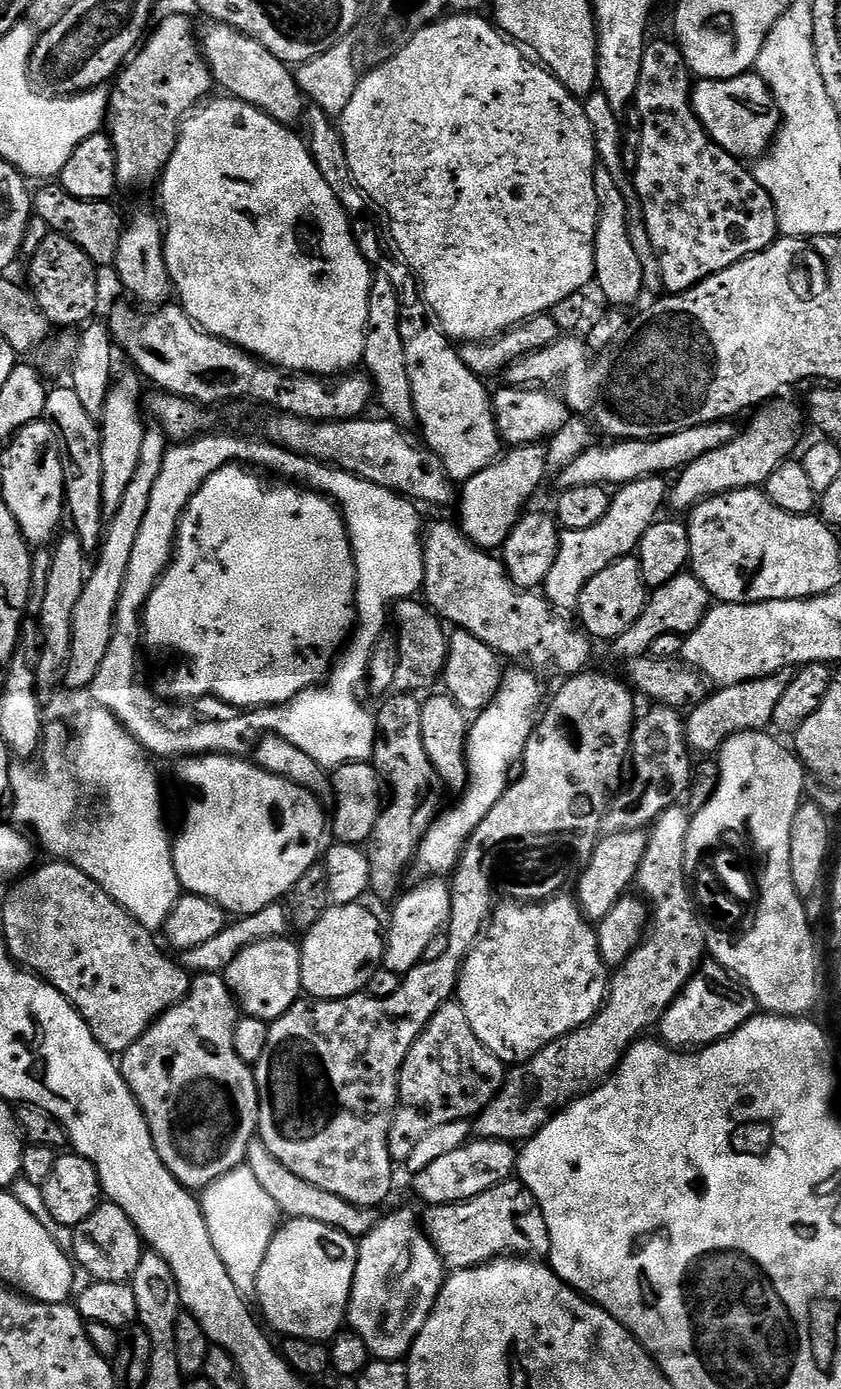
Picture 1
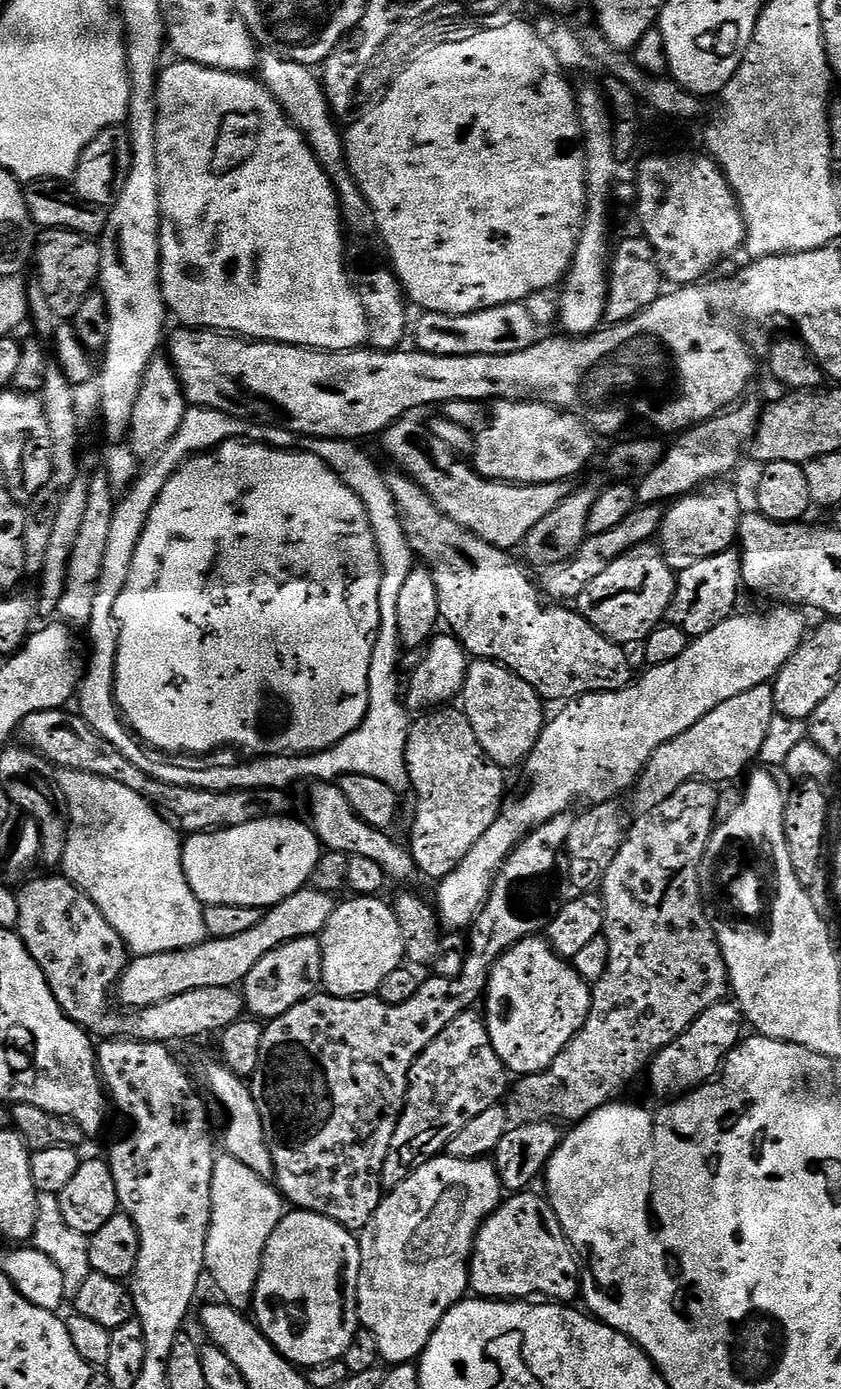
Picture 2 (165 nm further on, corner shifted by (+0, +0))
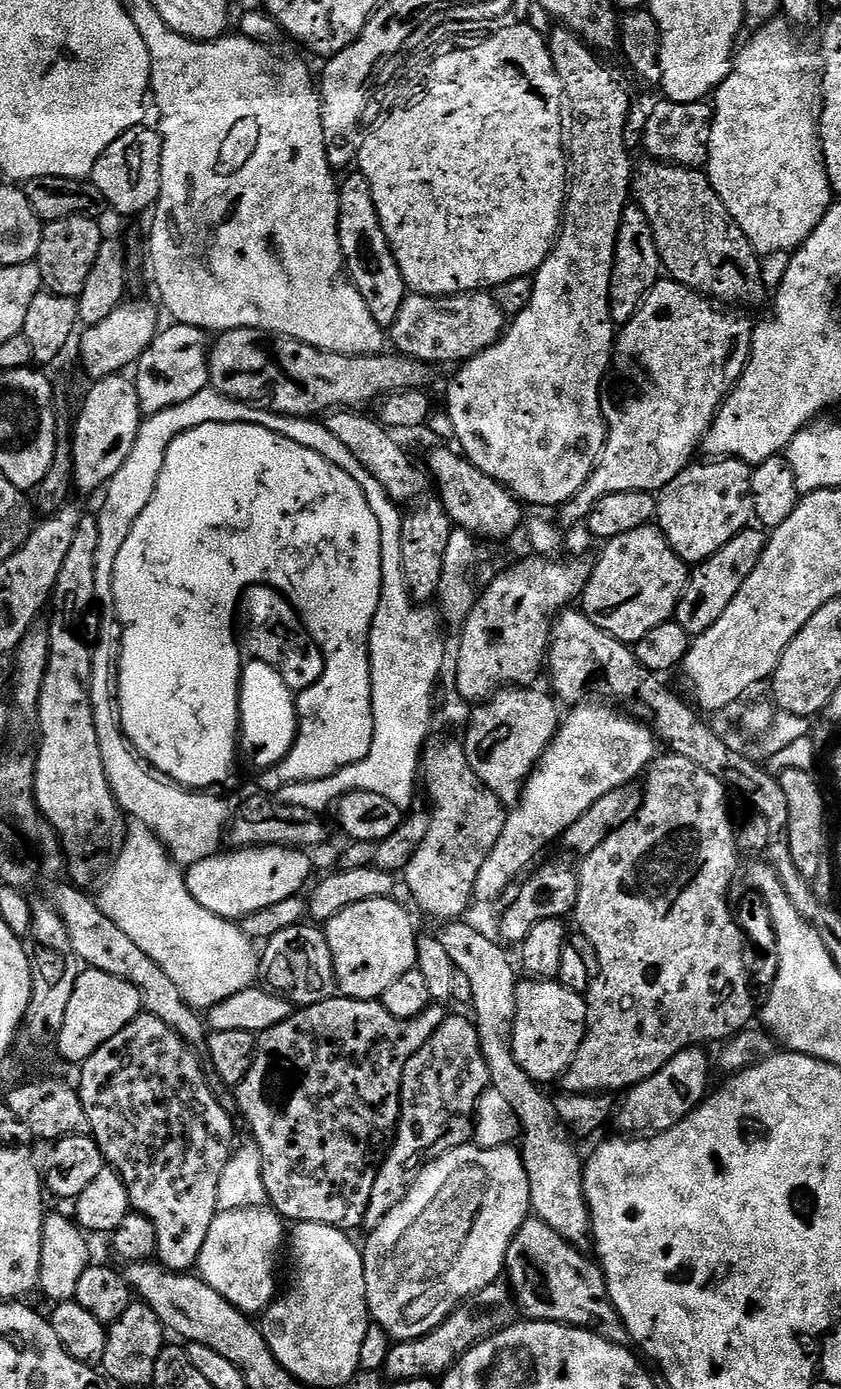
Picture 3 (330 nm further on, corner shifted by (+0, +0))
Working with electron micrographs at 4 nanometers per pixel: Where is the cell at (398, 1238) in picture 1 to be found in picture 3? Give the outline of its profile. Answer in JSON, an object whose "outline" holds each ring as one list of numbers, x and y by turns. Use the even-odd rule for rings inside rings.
{"outline":[[469,1142,462,1148,455,1148,446,1154,442,1154,434,1162,430,1162,420,1171,418,1178,413,1182,412,1188,386,1214,378,1227,371,1229,368,1245,363,1245,364,1253,364,1273,366,1274,366,1298,368,1299,368,1314,375,1323,386,1330,393,1341,417,1340,422,1338,427,1332,434,1331,439,1324,443,1324,449,1314,457,1308,463,1300,474,1295,478,1290,486,1286,497,1283,501,1279,508,1262,508,1251,518,1234,520,1227,530,1219,530,1182,526,1178,526,1166,524,1159,520,1157,519,1151,515,1147,507,1148,478,1148,475,1143]]}

